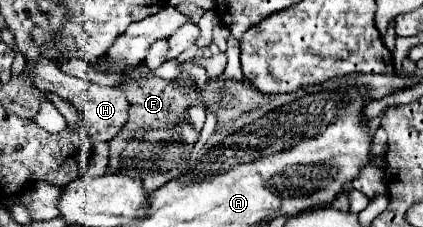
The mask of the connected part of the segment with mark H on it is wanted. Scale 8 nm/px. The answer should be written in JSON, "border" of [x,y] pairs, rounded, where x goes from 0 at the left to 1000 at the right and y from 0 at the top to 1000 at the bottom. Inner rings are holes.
{"border":[[[109,256],[90,264],[90,282],[76,317],[76,344],[80,344],[80,370],[90,388],[142,414],[151,441],[161,441],[180,467],[180,485],[189,502],[189,529],[194,529],[189,546],[203,555],[208,581],[213,581],[213,617],[208,617],[213,643],[222,643],[232,626],[255,626],[260,608],[270,608],[279,590],[279,573],[288,564],[288,546],[298,537],[298,520],[303,520],[303,449],[298,449],[298,432],[288,423],[288,405],[279,388],[241,388],[232,370],[161,335],[128,273],[118,273]]]}

